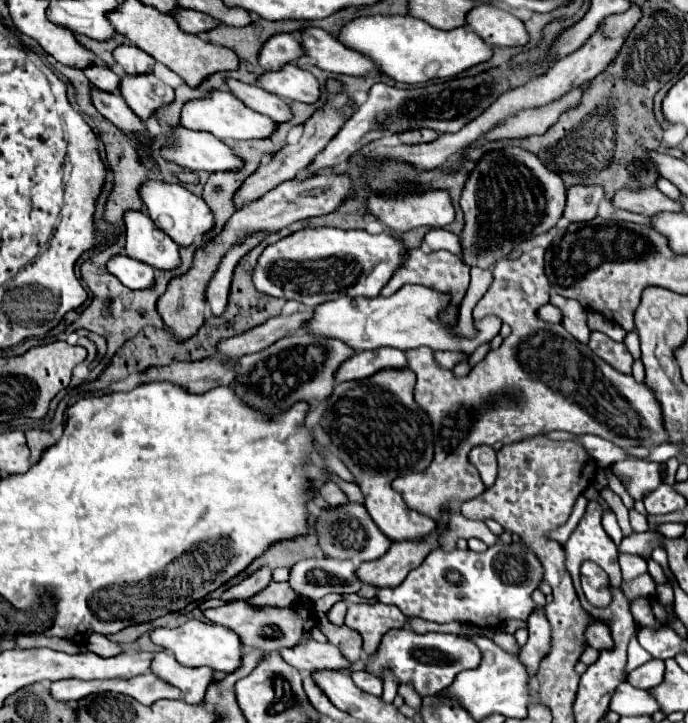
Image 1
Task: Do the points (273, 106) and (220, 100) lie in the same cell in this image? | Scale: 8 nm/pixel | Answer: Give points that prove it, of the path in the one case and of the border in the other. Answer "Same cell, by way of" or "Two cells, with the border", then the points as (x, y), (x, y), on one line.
Two cells, with the border (227, 90), (230, 90), (230, 93), (240, 99), (246, 107), (266, 115), (266, 117), (271, 117), (275, 122)

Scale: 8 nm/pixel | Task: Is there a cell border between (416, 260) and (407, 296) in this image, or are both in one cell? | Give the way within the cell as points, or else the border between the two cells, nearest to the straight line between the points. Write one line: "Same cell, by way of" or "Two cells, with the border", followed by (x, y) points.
Two cells, with the border (380, 294), (384, 297), (389, 297), (396, 294), (400, 287), (414, 284), (423, 285), (424, 287), (429, 287), (449, 295)

